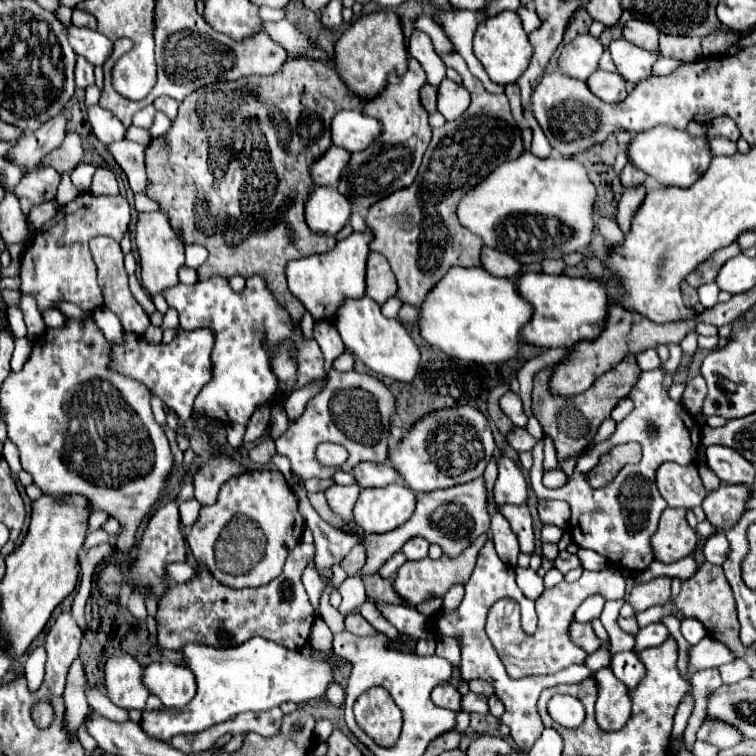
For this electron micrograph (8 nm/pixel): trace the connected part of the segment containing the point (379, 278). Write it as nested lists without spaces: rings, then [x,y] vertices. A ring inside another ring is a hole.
[[[371,253],[367,259],[367,275],[365,275],[365,283],[367,283],[367,295],[377,301],[379,305],[385,303],[389,297],[395,295],[397,291],[397,281],[395,275],[389,267],[389,263],[385,261],[385,257],[381,257],[381,253]]]

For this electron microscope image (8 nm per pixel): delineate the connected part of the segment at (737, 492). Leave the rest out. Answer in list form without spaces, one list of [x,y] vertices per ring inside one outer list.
[[[719,485],[707,493],[703,501],[703,511],[707,521],[717,529],[731,529],[743,515],[743,505],[749,499],[751,487],[745,485]]]

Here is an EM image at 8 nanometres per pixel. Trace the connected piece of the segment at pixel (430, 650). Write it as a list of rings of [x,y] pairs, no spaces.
[[[420,639],[416,643],[415,652],[419,656],[429,656],[435,653],[436,642],[434,639],[424,640]]]

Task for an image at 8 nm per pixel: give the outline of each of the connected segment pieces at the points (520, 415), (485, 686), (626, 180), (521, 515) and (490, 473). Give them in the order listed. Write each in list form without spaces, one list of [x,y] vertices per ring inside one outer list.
[[[507,391],[507,393],[499,399],[499,407],[501,407],[503,413],[513,421],[513,425],[525,427],[527,417],[525,417],[525,413],[523,413],[523,403],[521,403],[521,399],[519,399],[517,393]]]
[[[471,679],[469,681],[469,689],[475,691],[475,693],[481,693],[485,697],[491,697],[493,695],[493,687],[487,681],[483,681],[483,679]]]
[[[627,163],[627,165],[623,167],[623,171],[621,171],[619,177],[621,177],[621,183],[623,183],[625,187],[635,187],[637,183],[645,181],[643,173],[641,173],[633,163]]]
[[[501,505],[499,513],[509,521],[513,533],[517,535],[519,549],[531,555],[535,551],[535,535],[533,535],[529,507],[527,505]]]
[[[493,455],[483,473],[483,477],[485,479],[485,485],[488,491],[489,507],[494,507],[493,486],[496,481],[497,475],[498,475],[497,460],[496,457]]]

